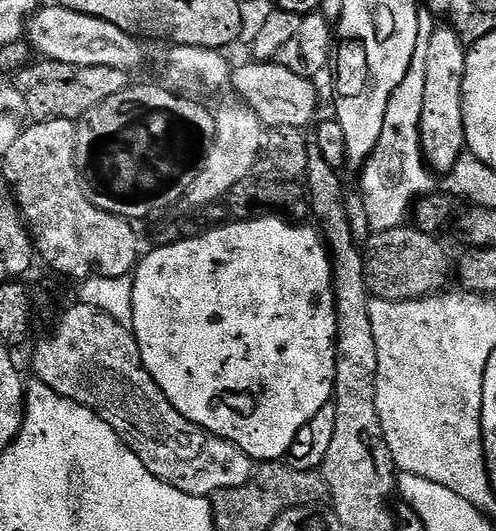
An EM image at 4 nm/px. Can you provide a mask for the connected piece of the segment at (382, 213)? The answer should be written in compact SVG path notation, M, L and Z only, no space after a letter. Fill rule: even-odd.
M420 41L413 53L409 73L405 81L389 97L389 109L385 109L385 125L381 125L381 141L373 149L361 168L363 174L363 211L372 232L388 231L404 226L406 217L416 202L424 195L436 190L436 176L429 170L423 158L421 145L421 105L425 98L425 49L426 42Z

